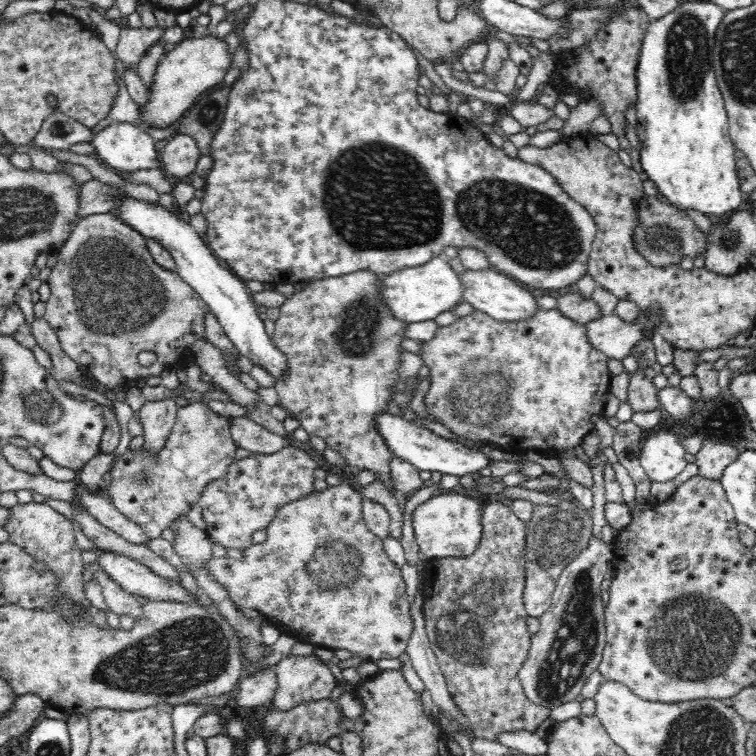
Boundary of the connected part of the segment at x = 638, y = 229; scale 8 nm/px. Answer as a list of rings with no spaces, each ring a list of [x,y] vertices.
[[[645,195],[637,204],[637,218],[639,223],[633,230],[634,248],[656,268],[680,264],[684,256],[694,259],[698,254],[706,253],[706,235],[692,221],[688,215],[679,212],[660,197]]]

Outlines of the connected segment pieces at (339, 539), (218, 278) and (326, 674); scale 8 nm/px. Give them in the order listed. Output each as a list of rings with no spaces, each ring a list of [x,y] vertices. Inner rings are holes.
[[[348,484],[329,486],[324,491],[312,490],[308,496],[280,506],[280,510],[276,512],[272,523],[266,528],[266,532],[268,533],[266,542],[260,544],[253,543],[251,548],[240,551],[240,554],[233,556],[240,557],[239,559],[233,559],[229,555],[224,558],[216,558],[213,554],[207,563],[207,570],[218,579],[219,584],[222,584],[226,588],[226,591],[237,606],[243,609],[250,608],[257,610],[264,614],[268,622],[279,630],[287,626],[287,632],[296,637],[297,640],[312,643],[314,646],[327,647],[332,650],[338,648],[347,650],[353,652],[353,654],[356,654],[362,660],[376,662],[382,659],[398,659],[400,655],[406,653],[408,641],[413,631],[413,616],[410,612],[411,605],[408,602],[406,582],[402,578],[401,569],[397,568],[396,564],[386,555],[383,540],[375,536],[363,522],[362,500],[360,490],[350,487]]]
[[[128,195],[111,214],[132,226],[146,239],[151,238],[159,242],[173,256],[177,266],[176,273],[201,296],[224,329],[224,335],[228,336],[232,346],[236,347],[239,356],[251,358],[254,365],[265,368],[273,374],[275,382],[281,379],[287,369],[287,358],[275,347],[275,341],[266,334],[264,322],[256,311],[258,306],[252,300],[251,292],[245,287],[245,281],[222,267],[200,237],[200,233],[190,225],[186,215],[182,212],[172,213],[160,203],[155,206]]]
[[[314,654],[311,656],[291,655],[276,664],[274,670],[277,676],[277,689],[270,705],[276,711],[290,710],[300,703],[313,703],[315,700],[330,697],[332,690],[338,684],[332,670]]]

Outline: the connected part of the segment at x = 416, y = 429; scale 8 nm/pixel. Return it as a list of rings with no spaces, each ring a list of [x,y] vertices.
[[[382,412],[374,418],[374,423],[376,423],[378,433],[384,437],[384,442],[392,450],[393,456],[408,461],[419,471],[428,470],[429,472],[441,472],[442,475],[454,474],[461,477],[466,474],[473,476],[482,468],[490,466],[491,459],[477,449],[466,447],[457,443],[456,440],[440,437],[429,429],[407,421],[403,417],[398,417],[398,415]]]

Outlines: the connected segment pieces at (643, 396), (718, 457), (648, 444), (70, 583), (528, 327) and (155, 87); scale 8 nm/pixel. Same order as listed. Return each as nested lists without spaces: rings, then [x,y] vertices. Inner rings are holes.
[[[638,369],[629,377],[627,398],[632,412],[652,412],[660,407],[652,375],[649,370]]]
[[[704,440],[700,446],[700,452],[696,452],[695,463],[699,469],[699,475],[710,480],[719,480],[724,468],[736,460],[738,448],[732,448],[728,444],[718,444],[712,440]]]
[[[654,427],[642,440],[640,464],[651,481],[669,485],[669,481],[674,480],[687,464],[684,454],[684,447],[676,435]]]
[[[31,501],[25,504],[17,503],[13,506],[4,528],[8,532],[8,543],[18,545],[28,555],[42,561],[48,571],[52,571],[52,575],[60,583],[60,593],[64,593],[64,597],[68,597],[70,601],[76,601],[78,605],[82,605],[87,610],[87,614],[90,615],[91,622],[95,623],[99,628],[109,627],[105,613],[93,607],[85,596],[83,586],[85,574],[81,556],[83,551],[80,550],[76,536],[74,536],[74,524],[72,524],[72,521],[46,503]]]
[[[474,309],[468,316],[458,318],[454,324],[439,327],[436,334],[432,336],[432,340],[422,341],[423,347],[416,353],[423,358],[423,364],[430,368],[431,387],[425,396],[425,408],[433,418],[437,419],[449,428],[456,436],[466,437],[467,440],[481,442],[481,444],[497,444],[501,448],[513,452],[543,452],[549,457],[554,457],[561,462],[566,475],[564,478],[568,481],[575,481],[576,484],[587,487],[589,489],[594,486],[594,474],[589,465],[581,458],[571,454],[571,450],[580,446],[582,439],[586,434],[595,431],[594,424],[604,415],[604,396],[612,385],[612,377],[608,373],[608,357],[599,350],[592,347],[588,343],[588,335],[586,335],[586,327],[584,325],[567,318],[558,309],[538,310],[535,316],[529,317],[526,321],[518,323],[500,322],[491,318],[489,314]]]
[[[217,35],[192,37],[171,47],[156,66],[154,82],[148,89],[146,106],[139,108],[142,122],[158,128],[175,124],[201,94],[224,84],[224,76],[231,65],[233,61],[228,53],[224,37],[223,39],[219,39]]]

